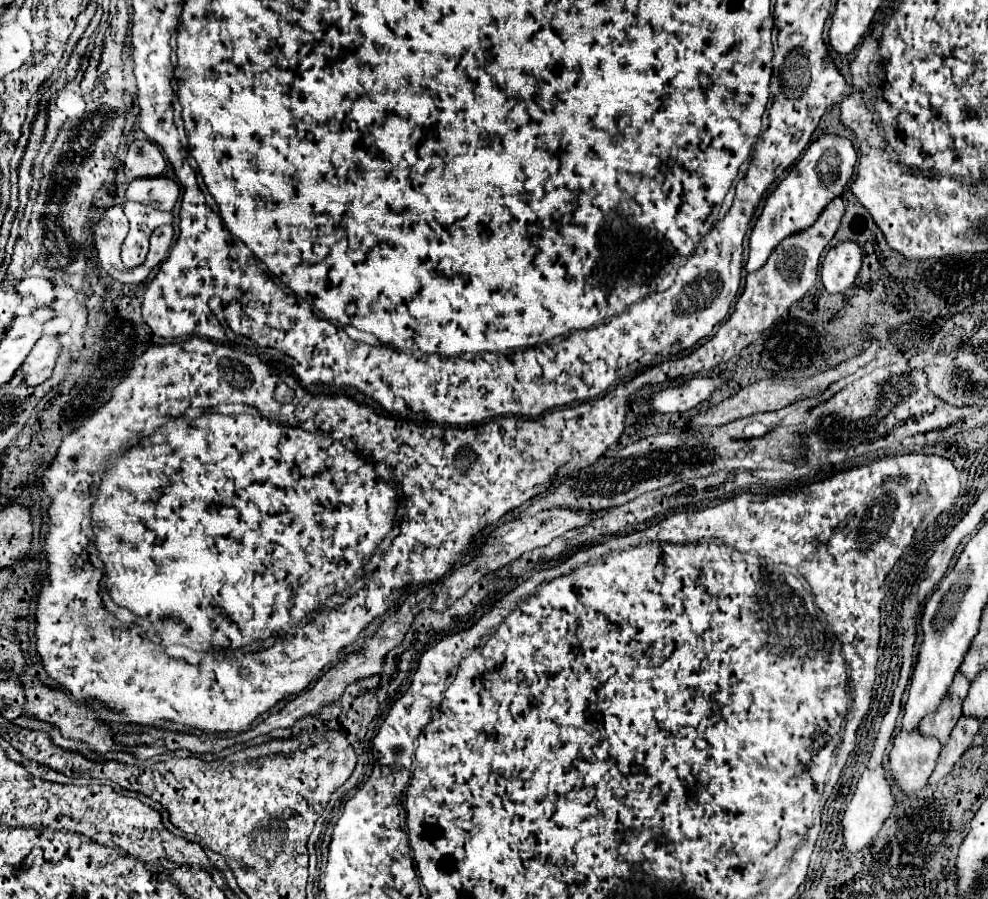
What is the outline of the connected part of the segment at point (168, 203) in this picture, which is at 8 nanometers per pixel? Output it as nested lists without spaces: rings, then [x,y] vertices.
[[[167,176],[133,180],[125,192],[124,202],[126,198],[147,206],[155,206],[157,210],[173,210],[179,198],[179,184]]]

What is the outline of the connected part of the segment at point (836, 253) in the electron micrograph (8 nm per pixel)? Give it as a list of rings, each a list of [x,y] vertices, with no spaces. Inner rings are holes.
[[[841,240],[837,246],[829,248],[823,266],[821,282],[829,294],[845,292],[857,278],[861,268],[863,250],[855,240]]]

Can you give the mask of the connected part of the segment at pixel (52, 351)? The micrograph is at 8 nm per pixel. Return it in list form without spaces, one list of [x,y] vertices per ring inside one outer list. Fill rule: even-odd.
[[[43,334],[23,364],[25,382],[29,386],[43,384],[53,374],[61,350],[63,346],[55,334]]]

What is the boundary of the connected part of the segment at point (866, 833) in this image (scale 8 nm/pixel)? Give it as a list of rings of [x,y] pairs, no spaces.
[[[883,768],[877,770],[865,770],[861,780],[857,782],[855,794],[843,814],[843,844],[847,848],[847,852],[855,854],[863,848],[869,846],[869,842],[873,840],[873,836],[881,830],[883,822],[887,820],[887,816],[891,814],[891,806],[893,806],[893,790],[889,786],[889,780],[883,772]]]

